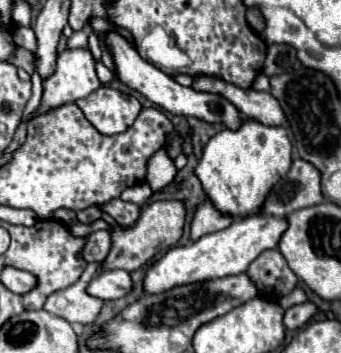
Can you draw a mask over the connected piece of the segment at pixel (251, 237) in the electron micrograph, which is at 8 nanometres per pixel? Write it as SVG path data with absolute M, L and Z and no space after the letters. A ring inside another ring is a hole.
M254 215L246 219L236 219L230 227L216 231L214 235L204 235L190 245L178 245L168 249L156 263L152 263L144 273L144 295L160 295L178 285L202 283L210 279L240 275L246 267L266 249L274 249L286 231L286 219L276 219L272 215Z

